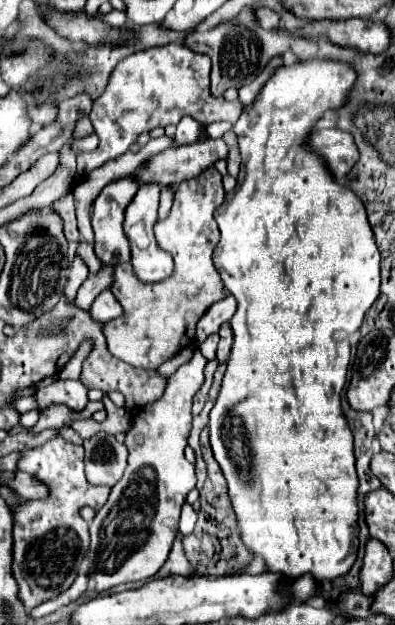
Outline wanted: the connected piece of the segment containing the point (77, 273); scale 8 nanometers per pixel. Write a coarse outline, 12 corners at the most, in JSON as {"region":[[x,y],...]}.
{"region":[[79,257],[73,259],[71,279],[65,289],[69,299],[75,297],[79,285],[89,273]]}

